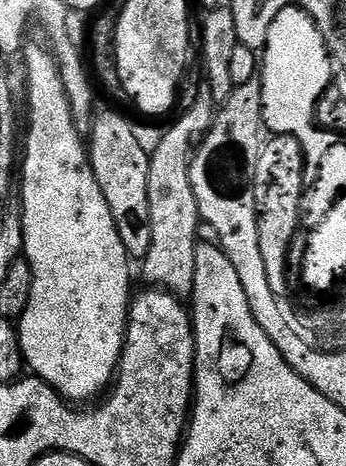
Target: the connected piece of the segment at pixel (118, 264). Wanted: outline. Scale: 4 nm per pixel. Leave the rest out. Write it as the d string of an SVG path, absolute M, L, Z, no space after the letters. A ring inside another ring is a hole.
M42 45L43 47L29 46L25 47L27 50L26 70L24 69L24 99L26 98L26 106L30 109L30 123L27 126L25 123L24 126L24 149L20 154L20 205L22 223L24 224L24 244L26 245L24 257L32 268L32 296L28 300L28 308L24 308L21 318L17 319L16 322L18 347L21 348L25 365L33 377L44 379L67 402L86 404L97 399L116 378L118 361L122 359L122 346L126 343L126 322L130 319L130 303L132 301L130 265L132 265L132 259L126 253L124 240L120 240L120 232L116 232L116 220L112 220L112 211L108 208L108 200L104 200L104 192L100 192L100 184L92 172L88 146L84 141L83 131L72 116L70 101L62 83L62 74L58 71L58 61L45 45Z

